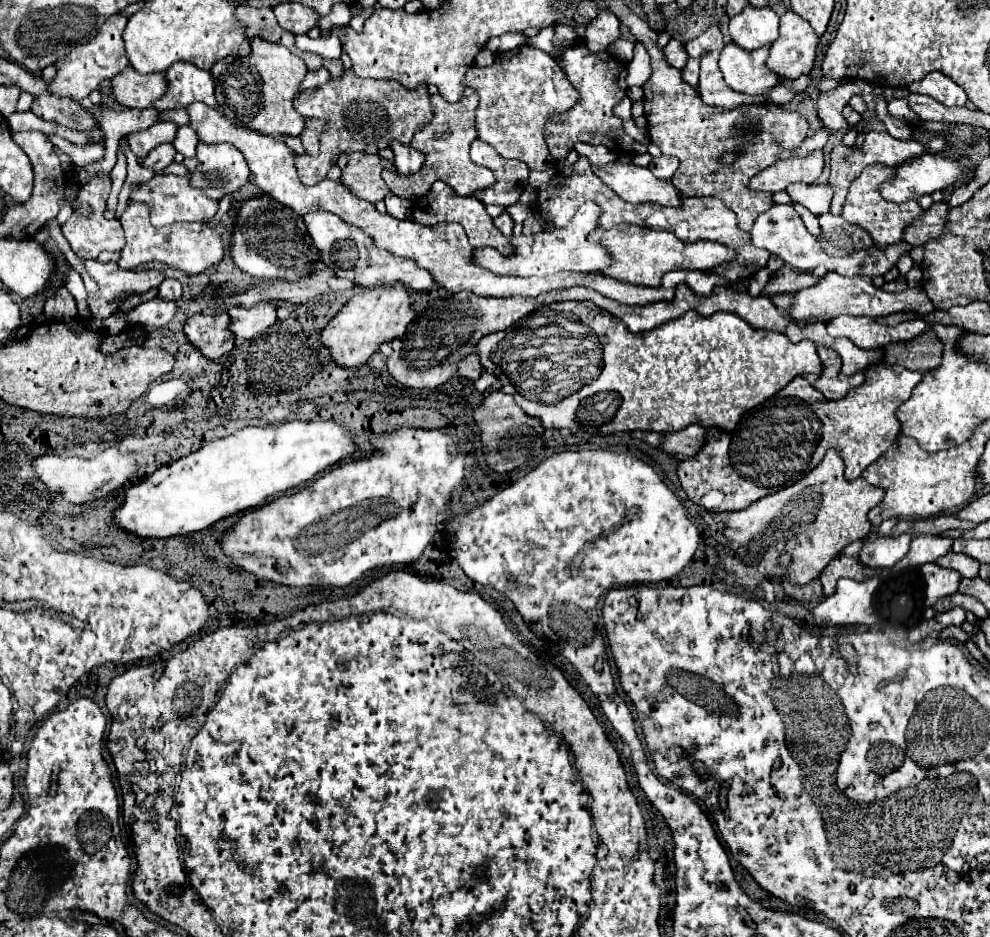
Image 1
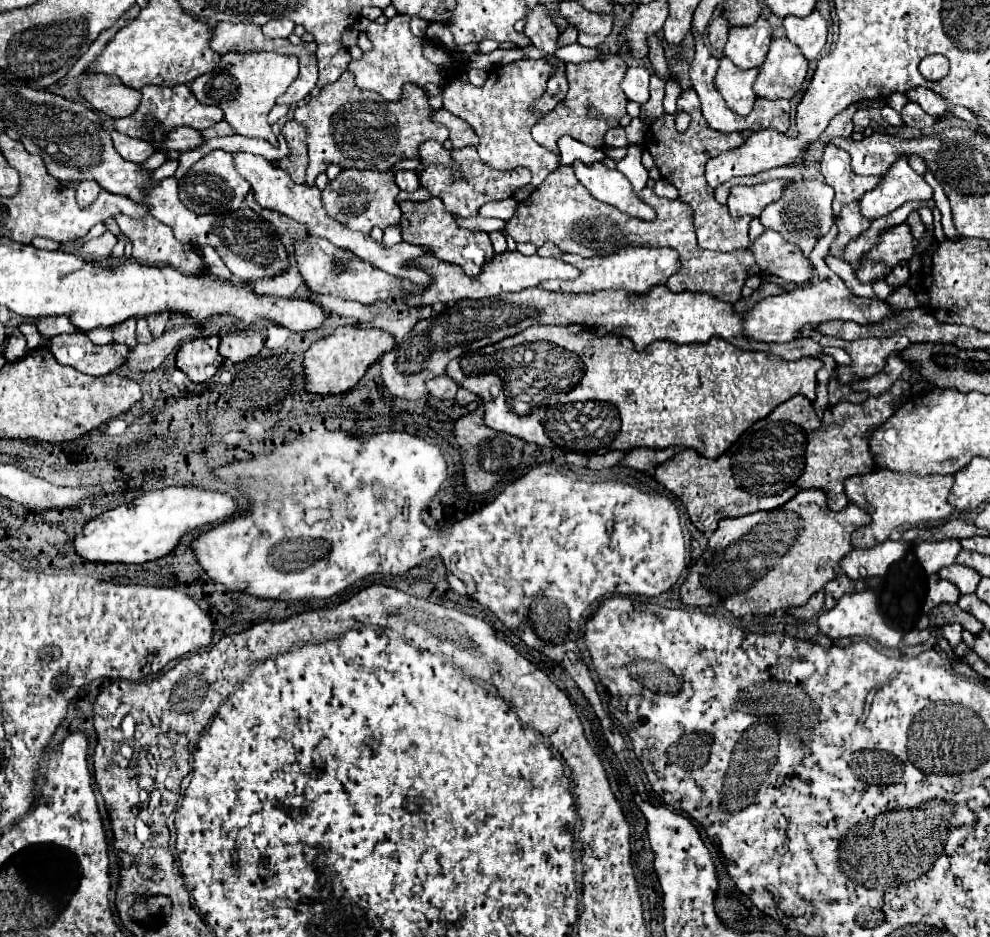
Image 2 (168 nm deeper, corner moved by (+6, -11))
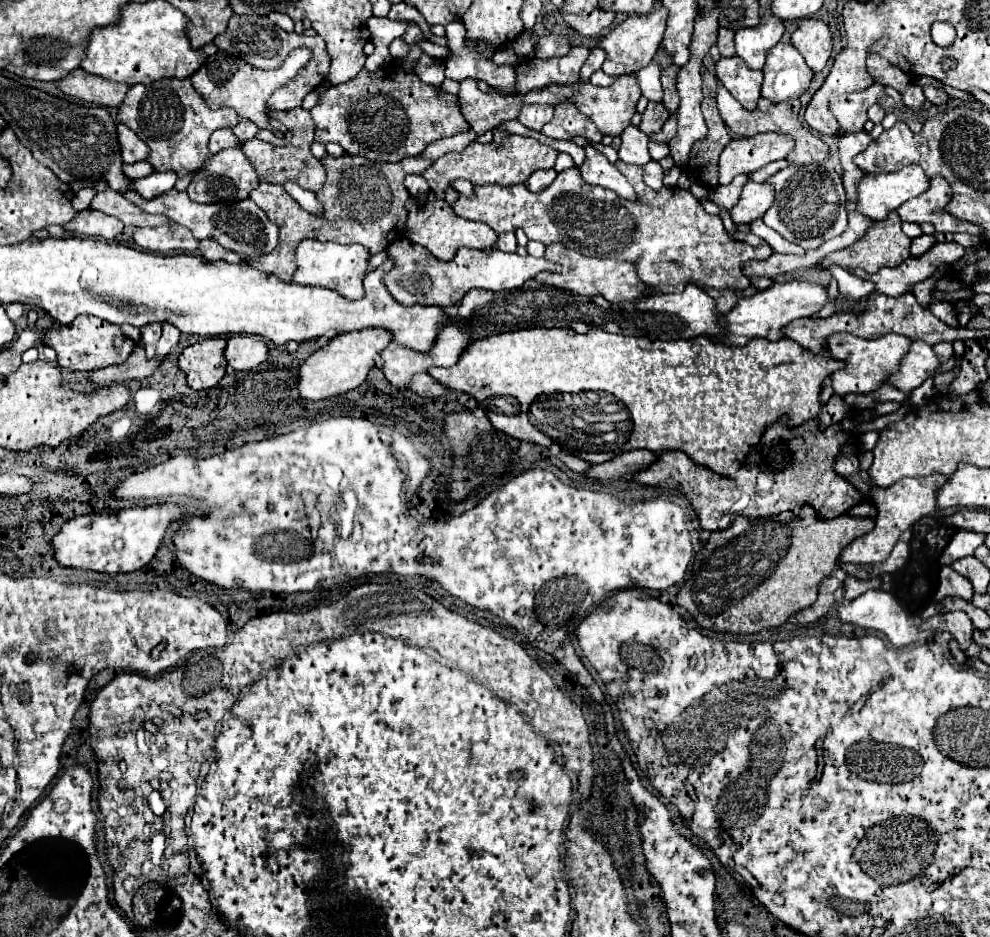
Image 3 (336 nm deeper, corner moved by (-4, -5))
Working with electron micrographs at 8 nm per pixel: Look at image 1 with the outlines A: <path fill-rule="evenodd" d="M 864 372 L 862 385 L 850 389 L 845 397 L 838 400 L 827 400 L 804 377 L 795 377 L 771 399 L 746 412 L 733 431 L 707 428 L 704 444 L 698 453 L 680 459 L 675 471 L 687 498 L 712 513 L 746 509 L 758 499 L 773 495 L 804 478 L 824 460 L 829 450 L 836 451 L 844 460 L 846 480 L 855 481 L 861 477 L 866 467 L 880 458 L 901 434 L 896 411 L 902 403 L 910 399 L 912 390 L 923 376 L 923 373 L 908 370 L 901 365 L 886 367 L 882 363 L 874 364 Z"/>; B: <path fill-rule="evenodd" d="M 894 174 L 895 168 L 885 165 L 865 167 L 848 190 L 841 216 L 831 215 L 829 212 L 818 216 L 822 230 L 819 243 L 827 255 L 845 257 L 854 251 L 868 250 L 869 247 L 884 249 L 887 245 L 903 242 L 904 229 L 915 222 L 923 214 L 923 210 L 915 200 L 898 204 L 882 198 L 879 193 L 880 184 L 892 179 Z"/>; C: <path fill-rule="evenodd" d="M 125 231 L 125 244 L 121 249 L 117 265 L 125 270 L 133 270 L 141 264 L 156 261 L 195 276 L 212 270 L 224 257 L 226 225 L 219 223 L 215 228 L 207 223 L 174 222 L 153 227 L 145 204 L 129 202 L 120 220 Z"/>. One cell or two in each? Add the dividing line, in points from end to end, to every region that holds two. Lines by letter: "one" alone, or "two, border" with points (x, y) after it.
A: one
B: two, border (840, 216), (847, 222), (863, 228), (871, 237), (874, 245)
C: one

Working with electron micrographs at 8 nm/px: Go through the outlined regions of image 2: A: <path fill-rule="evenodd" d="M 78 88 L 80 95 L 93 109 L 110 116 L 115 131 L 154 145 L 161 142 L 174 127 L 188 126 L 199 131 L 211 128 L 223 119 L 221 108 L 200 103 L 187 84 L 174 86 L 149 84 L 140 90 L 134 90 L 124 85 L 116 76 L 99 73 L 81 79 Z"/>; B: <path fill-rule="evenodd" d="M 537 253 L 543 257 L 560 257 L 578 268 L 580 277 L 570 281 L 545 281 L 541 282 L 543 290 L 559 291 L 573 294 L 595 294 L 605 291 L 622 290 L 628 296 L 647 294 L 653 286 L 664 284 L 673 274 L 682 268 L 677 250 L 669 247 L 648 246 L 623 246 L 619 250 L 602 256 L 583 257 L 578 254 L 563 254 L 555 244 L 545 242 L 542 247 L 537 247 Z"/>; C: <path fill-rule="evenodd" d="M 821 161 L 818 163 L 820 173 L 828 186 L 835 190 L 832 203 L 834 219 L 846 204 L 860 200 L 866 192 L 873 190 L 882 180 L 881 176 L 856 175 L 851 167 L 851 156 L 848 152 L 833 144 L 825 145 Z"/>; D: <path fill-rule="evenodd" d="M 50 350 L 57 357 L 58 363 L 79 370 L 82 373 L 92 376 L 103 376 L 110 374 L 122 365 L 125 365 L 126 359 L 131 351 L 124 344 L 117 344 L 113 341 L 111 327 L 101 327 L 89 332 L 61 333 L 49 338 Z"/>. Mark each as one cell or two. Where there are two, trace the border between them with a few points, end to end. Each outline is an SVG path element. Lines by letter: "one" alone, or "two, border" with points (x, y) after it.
A: two, border (140, 90), (141, 100), (137, 108), (132, 113), (112, 119)
B: one
C: one
D: two, border (85, 332), (96, 344), (110, 343), (112, 340)

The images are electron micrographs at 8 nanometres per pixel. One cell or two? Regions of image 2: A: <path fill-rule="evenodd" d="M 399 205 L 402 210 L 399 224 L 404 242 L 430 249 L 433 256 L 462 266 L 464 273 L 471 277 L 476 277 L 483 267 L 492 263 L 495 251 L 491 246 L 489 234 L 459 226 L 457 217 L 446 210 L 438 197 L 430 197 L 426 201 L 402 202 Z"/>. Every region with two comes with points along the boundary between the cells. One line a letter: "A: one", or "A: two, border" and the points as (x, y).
A: one

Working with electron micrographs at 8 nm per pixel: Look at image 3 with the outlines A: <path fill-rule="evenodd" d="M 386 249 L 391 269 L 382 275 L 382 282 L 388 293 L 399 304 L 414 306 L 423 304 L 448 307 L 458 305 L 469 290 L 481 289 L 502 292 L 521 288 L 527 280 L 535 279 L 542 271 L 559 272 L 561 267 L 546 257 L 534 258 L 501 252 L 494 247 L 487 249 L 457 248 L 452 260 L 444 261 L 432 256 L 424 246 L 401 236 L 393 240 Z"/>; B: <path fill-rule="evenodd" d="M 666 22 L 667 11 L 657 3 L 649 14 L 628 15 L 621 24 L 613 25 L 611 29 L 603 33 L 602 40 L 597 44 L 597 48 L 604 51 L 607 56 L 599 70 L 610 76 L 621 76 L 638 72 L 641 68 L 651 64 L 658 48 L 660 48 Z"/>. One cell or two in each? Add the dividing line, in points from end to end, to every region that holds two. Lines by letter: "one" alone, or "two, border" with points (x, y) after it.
A: one
B: one

